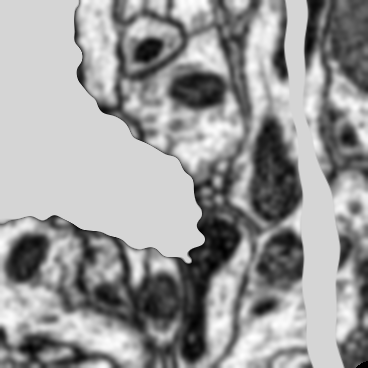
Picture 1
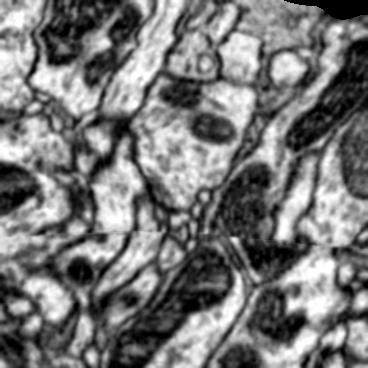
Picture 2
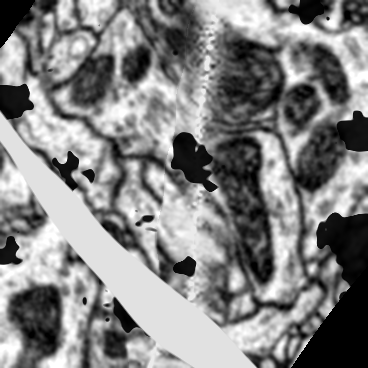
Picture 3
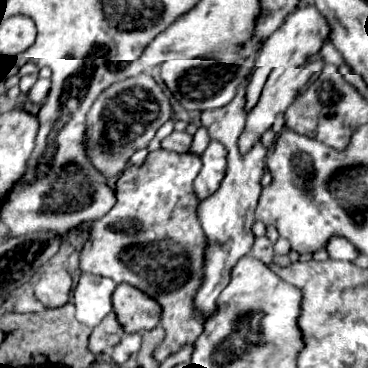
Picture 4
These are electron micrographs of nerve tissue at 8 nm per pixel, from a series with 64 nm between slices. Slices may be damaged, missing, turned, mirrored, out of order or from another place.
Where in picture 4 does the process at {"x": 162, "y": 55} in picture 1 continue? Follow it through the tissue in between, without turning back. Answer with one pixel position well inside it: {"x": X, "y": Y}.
{"x": 134, "y": 310}

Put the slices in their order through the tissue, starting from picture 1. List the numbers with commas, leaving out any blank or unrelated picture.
1, 2, 3, 4

